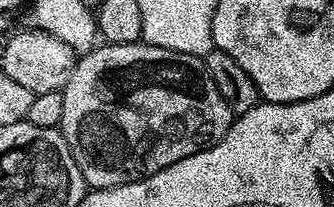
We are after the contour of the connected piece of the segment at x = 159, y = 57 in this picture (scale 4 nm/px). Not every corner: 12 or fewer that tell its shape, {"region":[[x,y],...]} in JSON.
{"region":[[95,46],[61,90],[87,188],[155,175],[236,116],[199,56]]}

